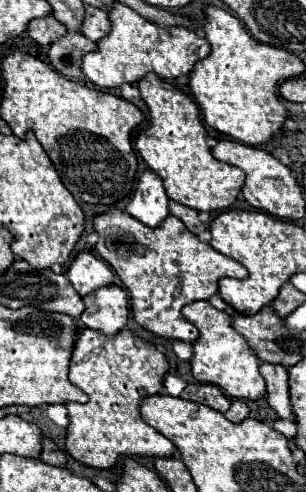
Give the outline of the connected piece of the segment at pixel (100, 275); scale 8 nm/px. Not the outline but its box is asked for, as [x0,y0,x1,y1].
[66,252,114,296]

